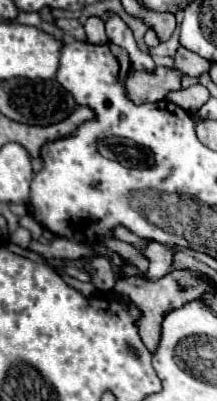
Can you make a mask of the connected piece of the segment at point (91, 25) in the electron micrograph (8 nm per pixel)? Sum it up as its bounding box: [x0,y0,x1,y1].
[85,17,107,45]

